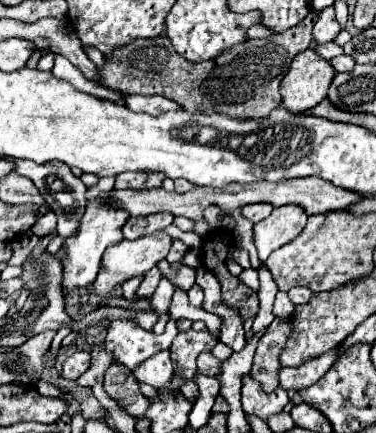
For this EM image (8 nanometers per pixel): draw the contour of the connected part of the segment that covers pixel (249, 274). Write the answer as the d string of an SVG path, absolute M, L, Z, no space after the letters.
M250 267L248 269L244 269L244 272L242 272L242 274L238 276L238 278L240 278L240 280L242 280L244 284L246 284L246 286L250 286L252 290L259 289L260 282L258 274L256 274L256 270L254 270L253 268Z

